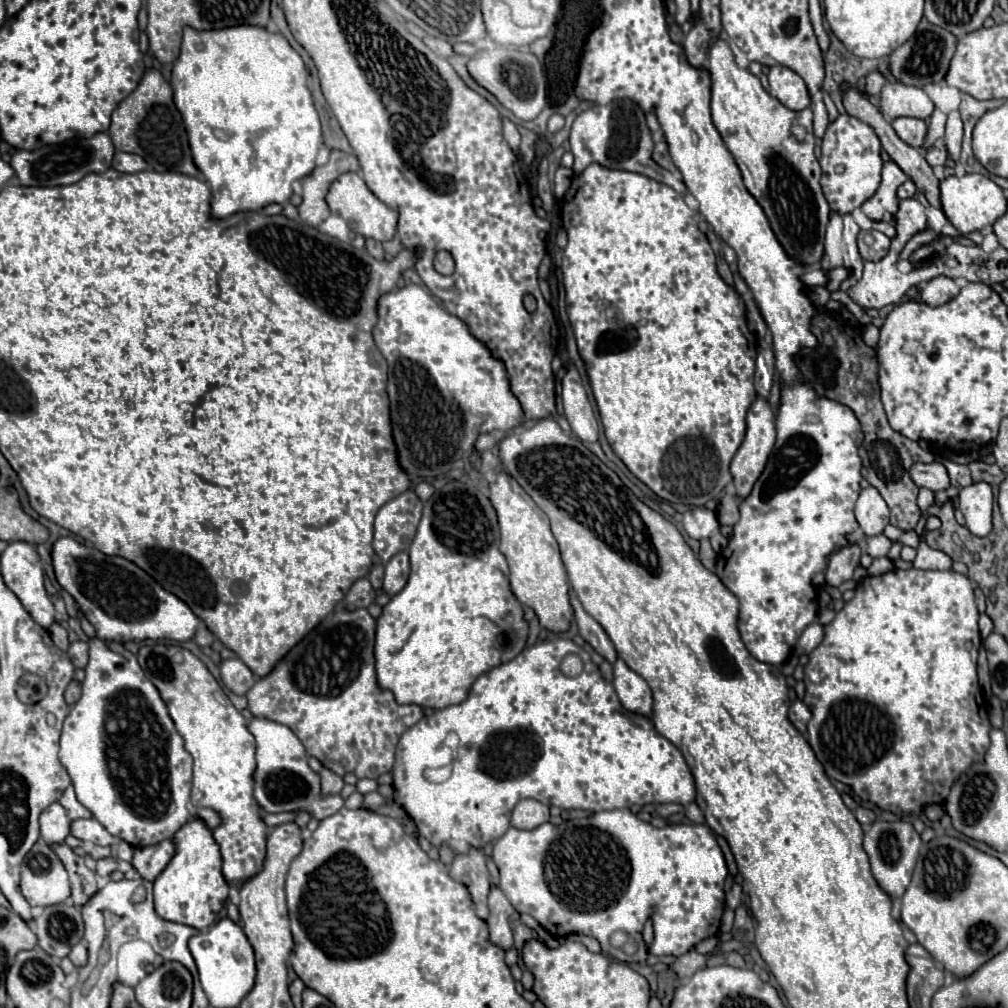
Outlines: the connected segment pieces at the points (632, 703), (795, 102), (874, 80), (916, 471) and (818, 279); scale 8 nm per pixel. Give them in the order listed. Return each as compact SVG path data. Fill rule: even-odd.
M622 659L614 663L614 689L618 693L618 699L622 707L630 713L638 713L642 717L652 715L652 691L648 683L626 667Z
M782 65L770 67L768 83L770 83L770 95L776 97L788 109L800 111L800 109L804 109L804 107L810 105L806 83L792 69L782 67Z
M872 71L866 75L866 91L864 95L880 95L880 89L884 85L884 77L878 71Z
M918 463L910 467L910 477L918 487L932 489L934 493L950 487L946 467L940 463Z
M808 269L802 275L802 282L808 287L826 286L826 273L822 269Z

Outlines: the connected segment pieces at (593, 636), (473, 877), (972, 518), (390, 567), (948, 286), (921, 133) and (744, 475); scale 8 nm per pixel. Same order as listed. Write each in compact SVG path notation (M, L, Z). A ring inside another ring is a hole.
M570 591L570 601L572 601L574 613L576 613L576 623L578 623L578 629L580 629L580 635L584 637L584 641L590 643L594 647L594 651L600 653L608 663L614 663L618 659L618 655L616 655L616 649L614 649L612 641L604 633L604 629L582 609L574 591Z
M470 849L466 855L458 855L454 859L454 865L450 865L450 877L454 881L466 885L466 889L472 895L472 903L476 907L478 917L488 917L488 893L490 893L490 881L488 881L488 869L486 869L486 857L480 849Z
M986 481L972 483L968 487L962 487L960 493L960 511L964 513L966 527L982 537L992 529L992 505L994 505L994 495L992 495L992 485Z
M396 553L386 563L386 575L384 575L384 593L394 597L394 593L400 593L406 585L406 577L410 577L410 561L408 553Z
M934 277L932 281L924 283L920 289L920 297L926 305L938 307L944 305L946 301L950 301L952 297L956 297L960 291L960 287L954 283L954 279L950 277Z
M900 117L900 119L894 119L892 121L892 127L894 131L898 133L898 137L908 143L910 147L914 149L920 149L926 141L926 123L922 119L912 119L912 117Z
M758 397L754 401L754 405L750 407L748 411L748 429L746 429L746 437L740 445L740 449L736 451L734 459L732 459L732 465L730 465L730 473L734 477L734 487L736 487L736 497L738 501L744 501L750 493L752 493L752 487L754 483L758 481L758 477L762 475L764 467L766 467L766 461L772 453L772 447L774 447L774 441L776 441L776 429L774 429L774 411L770 409L770 403L762 397Z

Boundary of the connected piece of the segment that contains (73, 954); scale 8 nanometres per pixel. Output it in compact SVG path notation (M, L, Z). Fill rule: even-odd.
M78 943L78 945L74 945L74 949L70 949L70 955L68 955L68 959L70 959L70 961L76 965L76 967L84 965L84 963L86 963L86 959L88 959L86 945L84 945L84 943Z

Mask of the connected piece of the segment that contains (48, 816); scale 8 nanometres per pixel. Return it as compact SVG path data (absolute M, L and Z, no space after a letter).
M52 803L48 809L42 811L40 835L48 845L64 843L64 839L70 835L70 819L66 817L66 811L60 803Z

